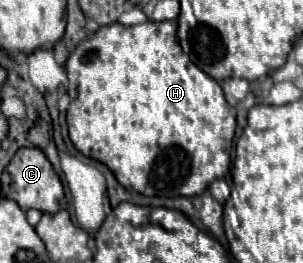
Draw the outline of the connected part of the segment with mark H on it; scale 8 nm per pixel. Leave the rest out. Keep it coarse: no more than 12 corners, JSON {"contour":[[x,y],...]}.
{"contour":[[176,21],[66,61],[68,131],[128,191],[200,195],[236,115]]}

